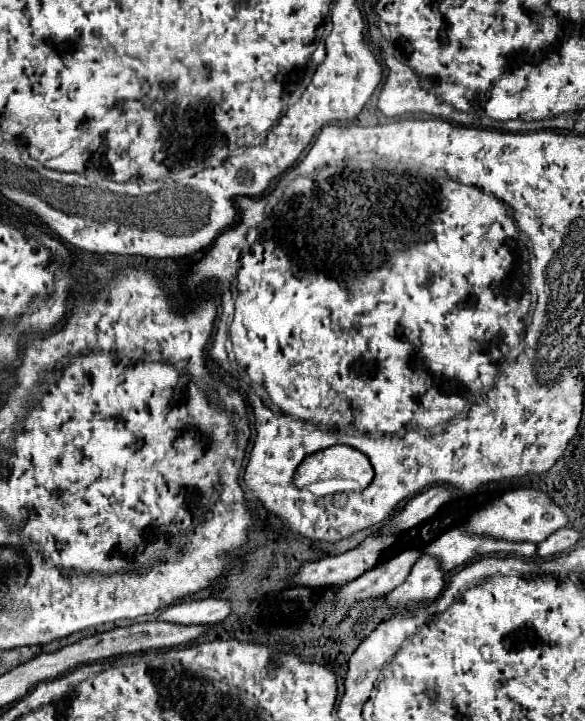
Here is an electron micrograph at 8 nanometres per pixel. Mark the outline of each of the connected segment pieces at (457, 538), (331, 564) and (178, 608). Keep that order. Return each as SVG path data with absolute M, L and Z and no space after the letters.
M448 530L436 540L432 540L422 554L428 554L440 562L444 572L464 566L472 558L484 554L516 554L522 558L532 558L536 554L536 544L530 542L506 542L484 536L466 536L462 530Z
M396 534L368 536L360 546L356 546L350 552L304 562L298 568L298 572L290 578L290 582L300 586L314 586L314 588L348 584L350 580L362 576L362 572L372 570L378 562L378 556L382 556L382 548L386 548L386 544L392 546L394 542L396 542Z
M218 598L182 602L166 608L156 618L158 622L180 624L180 626L202 626L202 624L218 624L230 614L230 604Z

